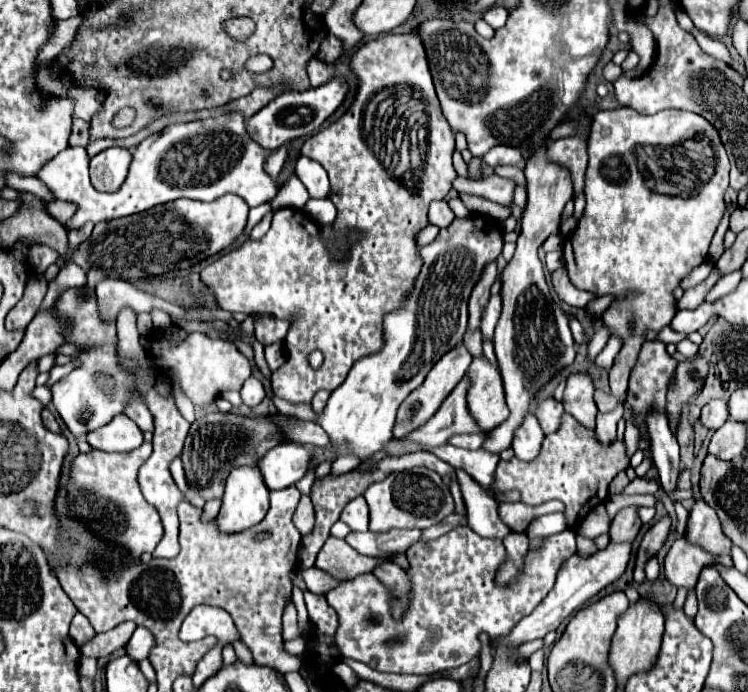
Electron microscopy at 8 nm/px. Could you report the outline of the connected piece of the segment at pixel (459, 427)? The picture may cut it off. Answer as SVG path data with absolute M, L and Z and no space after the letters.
M465 375L451 391L451 395L443 401L443 405L433 415L433 419L429 419L423 427L413 431L413 435L407 435L405 439L421 443L425 449L433 449L437 445L445 445L447 439L455 433L465 433L465 431L479 433L481 429L469 415L465 401L469 387L471 387L471 379Z

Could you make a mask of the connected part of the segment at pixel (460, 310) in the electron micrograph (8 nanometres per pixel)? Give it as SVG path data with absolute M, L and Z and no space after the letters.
M475 213L465 219L455 219L449 227L441 229L437 239L419 251L423 267L405 303L383 319L385 343L381 351L357 359L347 379L331 393L319 415L311 404L293 405L272 393L270 399L278 412L321 425L337 445L339 455L355 453L361 461L373 457L383 443L393 437L397 407L403 399L425 381L429 369L441 355L463 343L467 299L483 269L501 253L501 247L503 231L495 229L495 219L489 215Z

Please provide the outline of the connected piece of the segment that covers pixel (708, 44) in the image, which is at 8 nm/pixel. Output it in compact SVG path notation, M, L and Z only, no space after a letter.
M693 29L691 33L697 37L699 45L701 45L709 55L713 55L713 57L717 57L717 59L723 59L727 64L731 63L729 51L727 50L727 47L719 41L719 39L711 39L709 35L705 35L705 33L699 31L699 29Z

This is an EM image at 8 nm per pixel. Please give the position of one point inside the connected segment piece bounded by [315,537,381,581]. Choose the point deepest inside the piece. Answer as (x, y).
(336, 557)

